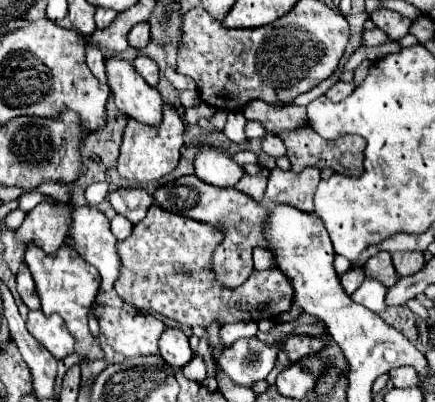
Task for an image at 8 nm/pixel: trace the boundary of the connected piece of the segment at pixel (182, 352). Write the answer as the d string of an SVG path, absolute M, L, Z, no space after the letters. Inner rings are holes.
M174 327L164 329L162 337L160 337L160 355L162 359L172 365L174 369L184 367L190 359L192 359L192 349L188 345L188 337Z

